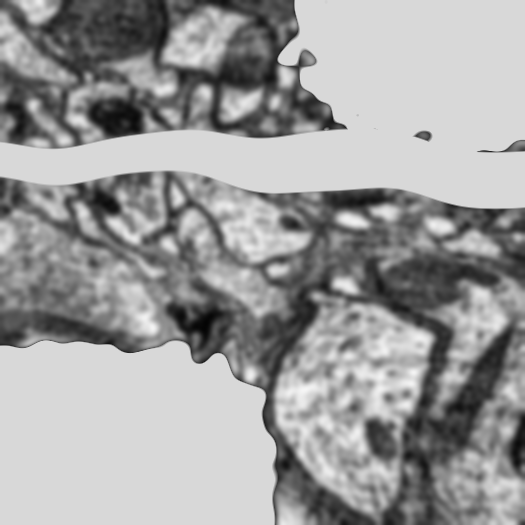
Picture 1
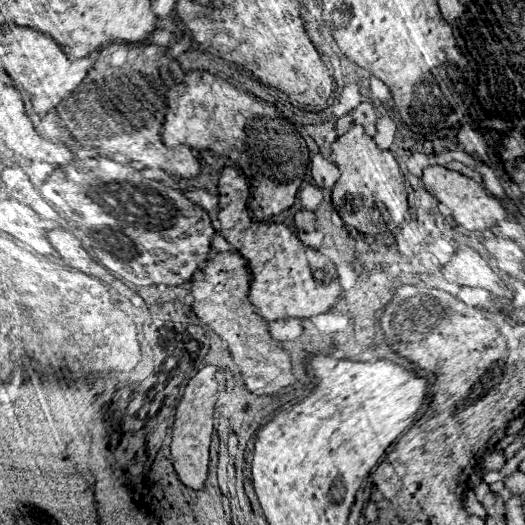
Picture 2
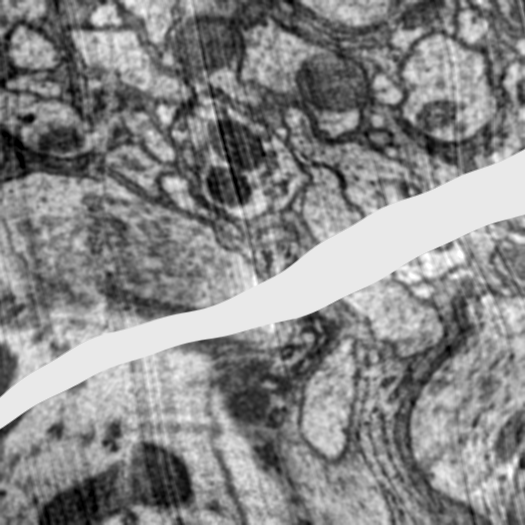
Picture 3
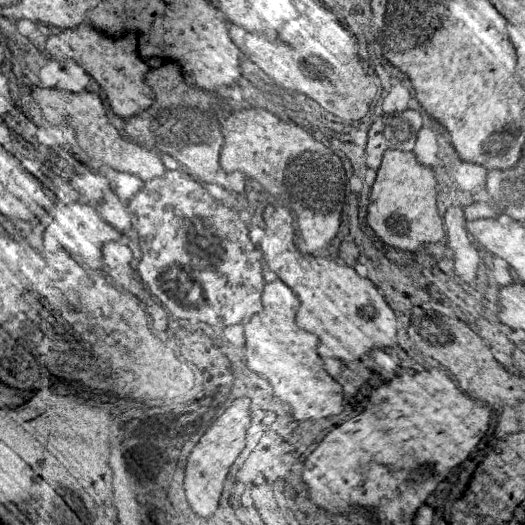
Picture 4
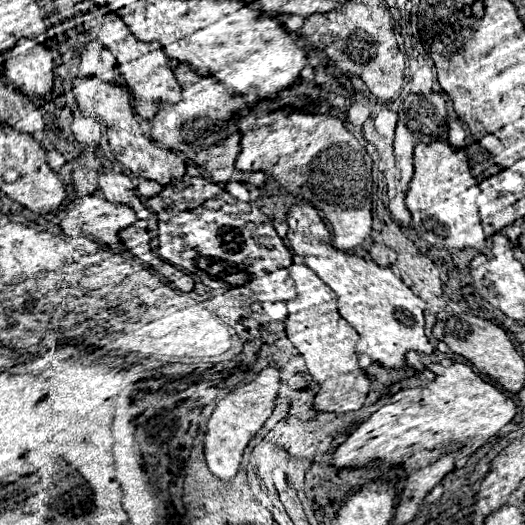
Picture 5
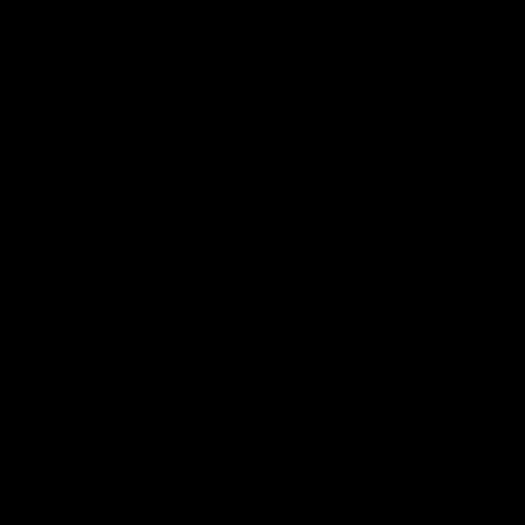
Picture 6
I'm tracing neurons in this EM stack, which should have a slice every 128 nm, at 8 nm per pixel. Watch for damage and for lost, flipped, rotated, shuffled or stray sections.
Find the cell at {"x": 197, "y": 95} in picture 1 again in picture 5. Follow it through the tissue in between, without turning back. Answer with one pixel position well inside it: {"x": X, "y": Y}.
{"x": 377, "y": 302}

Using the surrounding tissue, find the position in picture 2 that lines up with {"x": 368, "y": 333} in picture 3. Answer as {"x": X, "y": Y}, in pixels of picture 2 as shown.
{"x": 227, "y": 362}

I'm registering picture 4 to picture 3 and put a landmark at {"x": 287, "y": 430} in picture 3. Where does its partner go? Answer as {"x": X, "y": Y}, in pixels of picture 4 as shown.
{"x": 173, "y": 490}

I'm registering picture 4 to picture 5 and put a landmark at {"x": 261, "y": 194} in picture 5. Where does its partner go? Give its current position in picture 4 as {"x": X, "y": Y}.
{"x": 245, "y": 202}

